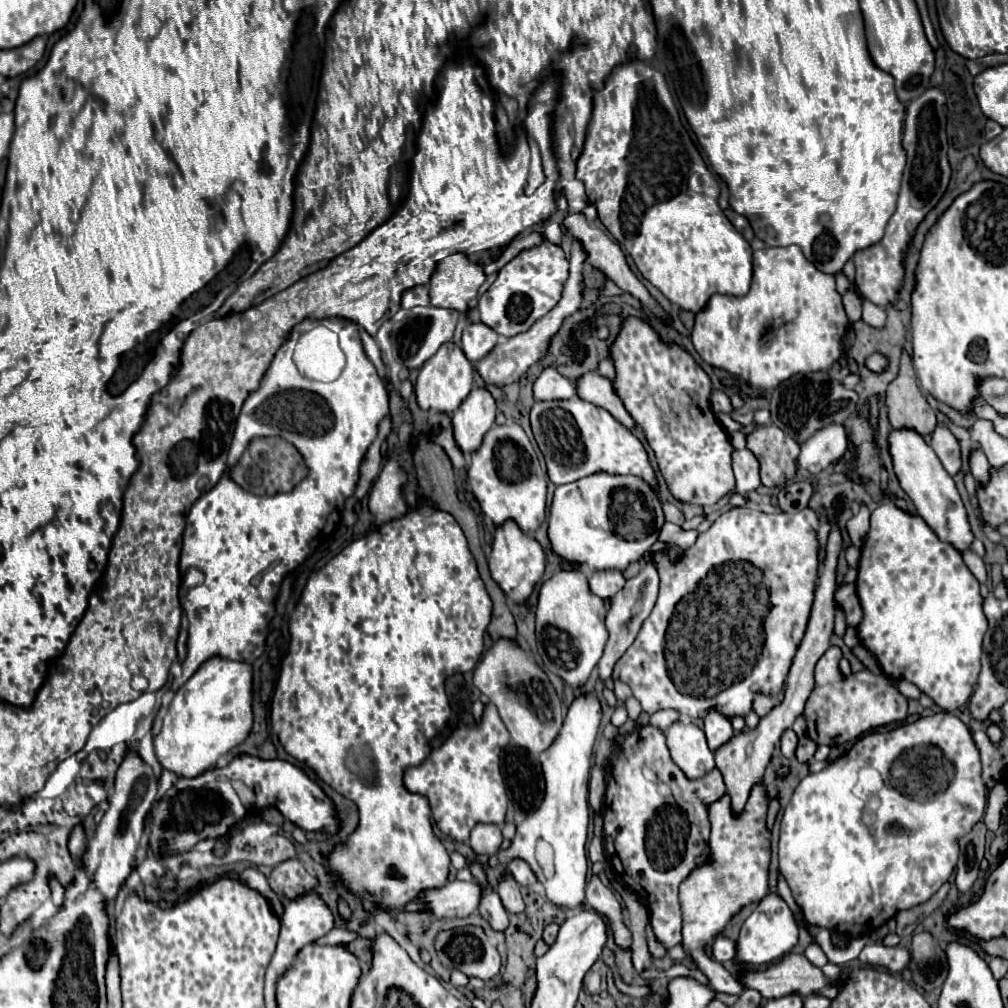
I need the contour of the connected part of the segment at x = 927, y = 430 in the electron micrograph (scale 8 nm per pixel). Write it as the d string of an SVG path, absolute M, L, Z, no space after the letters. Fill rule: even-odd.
M906 351L902 353L898 377L888 385L886 407L894 429L912 429L922 437L932 435L936 429L936 413L918 389L916 373Z

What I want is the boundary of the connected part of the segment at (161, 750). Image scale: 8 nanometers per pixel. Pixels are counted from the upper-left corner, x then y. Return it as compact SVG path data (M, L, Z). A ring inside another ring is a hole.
M214 657L206 661L170 703L160 733L154 735L154 755L162 769L180 777L198 777L216 767L228 751L240 745L252 729L252 667Z

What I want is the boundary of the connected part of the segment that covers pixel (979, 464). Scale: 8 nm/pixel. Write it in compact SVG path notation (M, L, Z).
M974 451L970 457L970 469L980 487L984 487L990 481L990 463L982 451Z

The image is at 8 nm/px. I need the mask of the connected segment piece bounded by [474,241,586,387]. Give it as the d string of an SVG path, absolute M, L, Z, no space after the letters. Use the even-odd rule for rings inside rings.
M574 241L574 251L570 257L570 277L564 285L564 293L562 293L562 299L558 301L558 305L554 309L550 309L540 321L536 321L536 325L532 325L532 329L528 329L526 333L520 333L520 335L510 337L510 339L500 339L496 349L492 349L492 353L488 353L488 357L484 357L478 365L474 365L474 371L480 373L480 377L486 385L504 387L504 385L510 385L514 381L520 381L520 377L548 353L550 341L558 335L564 319L568 315L572 315L580 305L580 269L582 269L584 259L586 257L584 257L584 251L580 249L580 243Z

